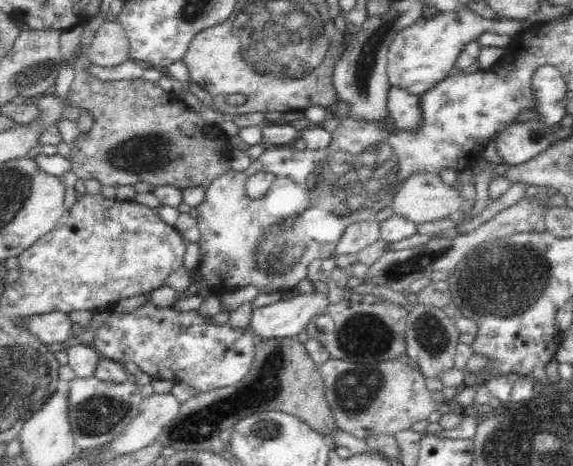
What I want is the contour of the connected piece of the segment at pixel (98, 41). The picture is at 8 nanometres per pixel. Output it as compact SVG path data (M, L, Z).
M105 21L92 38L85 54L90 63L113 67L130 59L130 41L119 21Z

